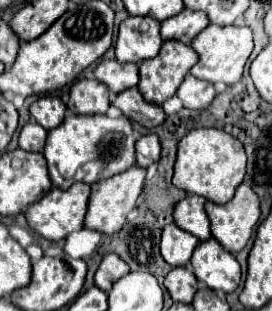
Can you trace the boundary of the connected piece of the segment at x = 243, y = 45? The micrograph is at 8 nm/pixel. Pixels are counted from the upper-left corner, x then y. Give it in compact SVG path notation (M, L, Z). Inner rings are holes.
M209 24L203 32L199 32L191 48L199 54L199 62L191 68L191 74L195 78L207 80L211 84L215 82L225 82L225 84L237 84L243 76L245 62L253 50L253 38L251 38L251 28L239 28L239 26L215 26Z

